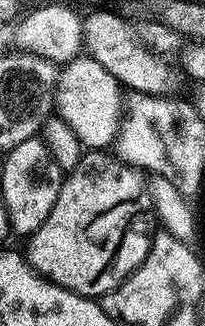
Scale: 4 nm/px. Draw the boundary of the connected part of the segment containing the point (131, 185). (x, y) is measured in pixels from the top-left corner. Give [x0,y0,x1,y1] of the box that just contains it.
[28,151,154,298]

